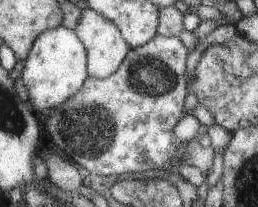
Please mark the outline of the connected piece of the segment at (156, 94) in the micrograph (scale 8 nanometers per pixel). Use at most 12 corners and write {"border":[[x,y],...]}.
{"border":[[160,34],[46,128],[91,174],[207,176],[174,134],[188,54]]}

